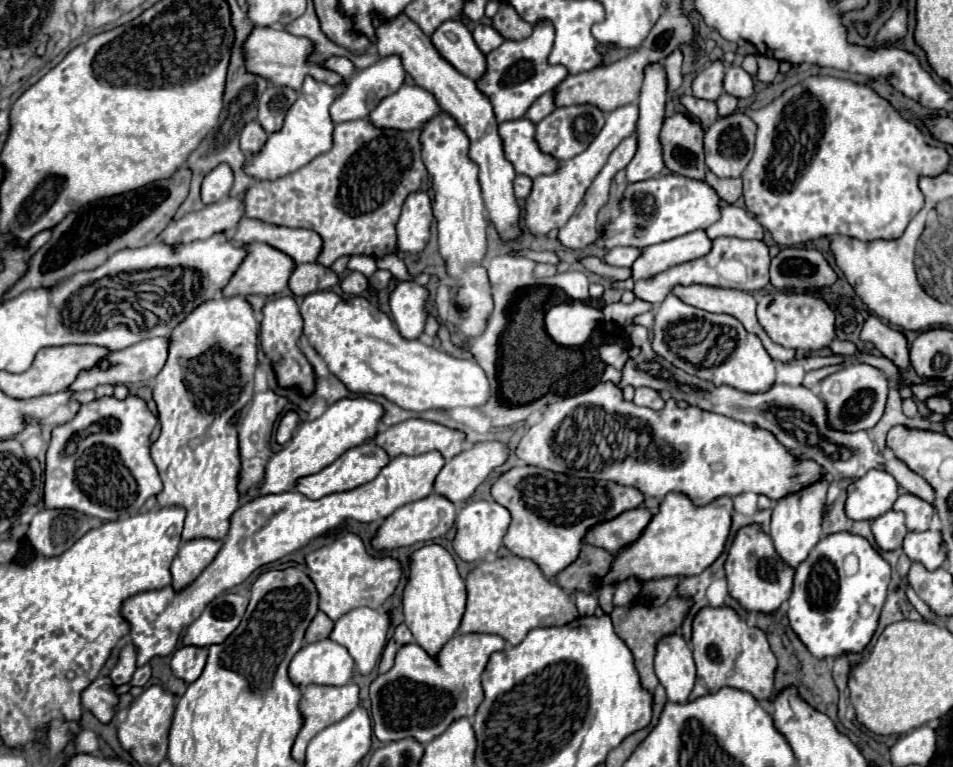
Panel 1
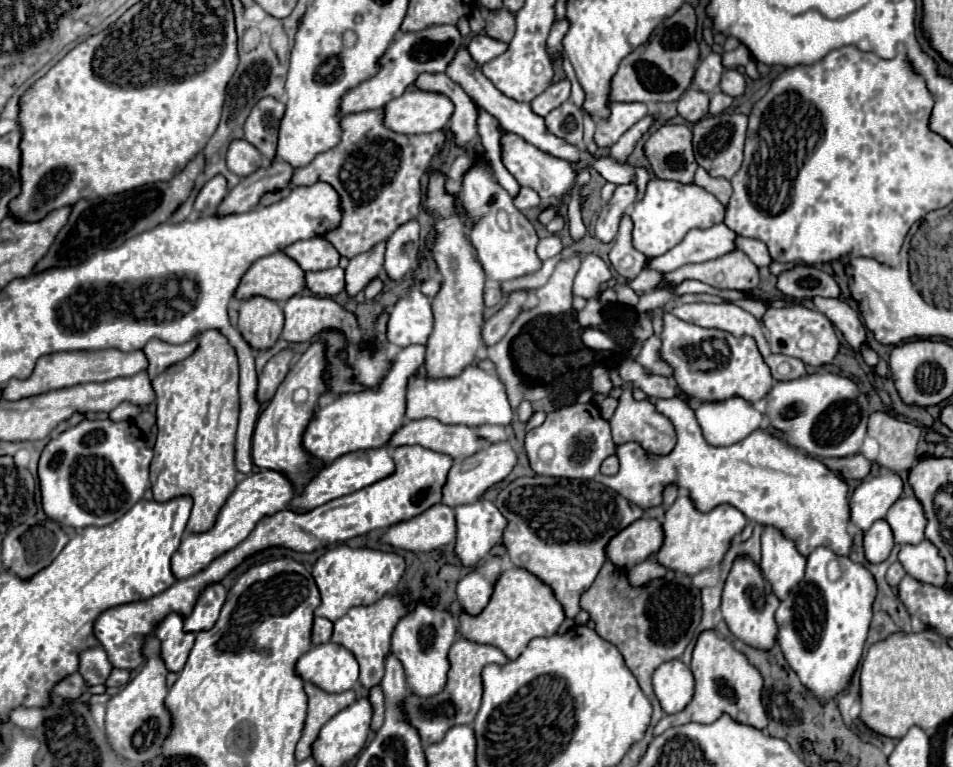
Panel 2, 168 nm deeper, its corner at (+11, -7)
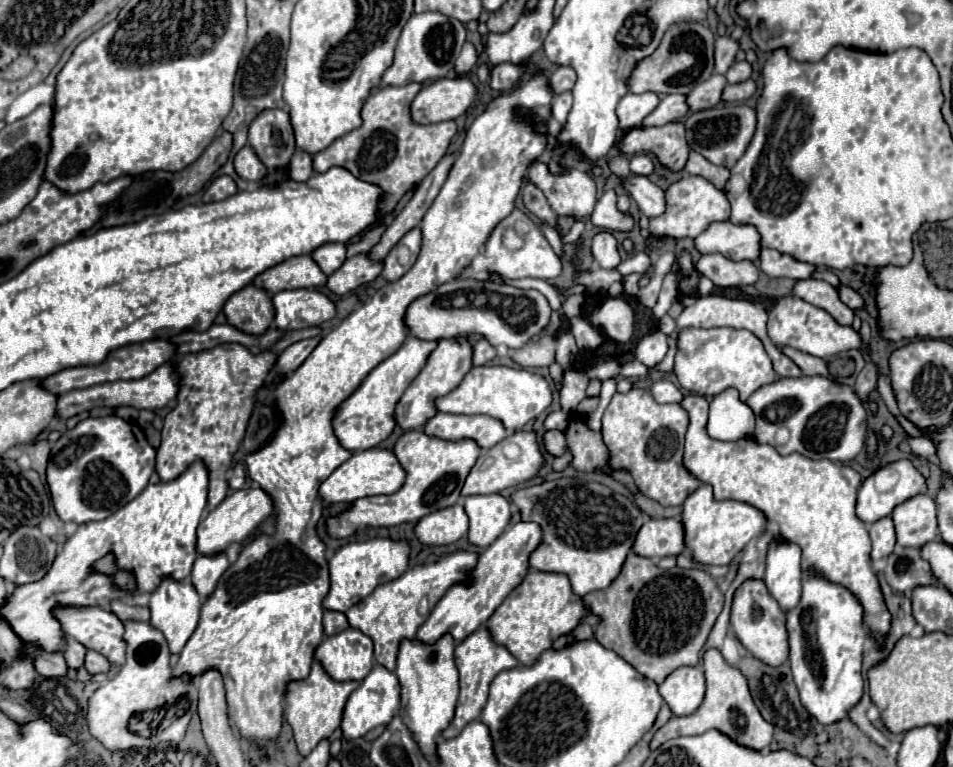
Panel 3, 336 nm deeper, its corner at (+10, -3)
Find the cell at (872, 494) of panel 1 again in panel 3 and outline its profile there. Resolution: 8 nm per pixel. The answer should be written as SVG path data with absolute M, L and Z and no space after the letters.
M903 459L903 461L883 465L863 481L859 495L857 495L857 517L865 523L875 523L883 517L891 515L895 505L907 501L909 497L913 497L917 493L925 493L925 479L923 479L923 475L919 475L919 471L909 461Z

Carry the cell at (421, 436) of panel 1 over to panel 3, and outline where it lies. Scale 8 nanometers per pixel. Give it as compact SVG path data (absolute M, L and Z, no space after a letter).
M437 413L431 419L427 419L427 423L421 429L429 437L437 437L445 441L473 439L481 449L491 449L495 443L507 437L503 423L487 415Z

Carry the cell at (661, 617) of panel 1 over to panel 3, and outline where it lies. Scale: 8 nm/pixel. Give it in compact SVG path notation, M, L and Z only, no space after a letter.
M629 553L621 573L605 589L583 597L587 611L599 615L595 639L621 655L655 683L677 667L697 665L699 651L723 609L723 593L703 569L659 569L651 559Z

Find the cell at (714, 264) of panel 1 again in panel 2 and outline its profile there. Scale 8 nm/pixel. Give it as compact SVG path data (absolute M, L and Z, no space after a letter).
M732 251L724 257L686 265L672 273L664 275L664 283L678 285L684 279L698 279L716 289L736 289L736 291L752 291L758 285L758 267L748 259L744 251Z

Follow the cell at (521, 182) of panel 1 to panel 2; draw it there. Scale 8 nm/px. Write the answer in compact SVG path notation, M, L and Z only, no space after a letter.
M522 187L520 189L520 195L514 199L514 205L524 211L524 209L532 209L532 207L540 207L542 201L540 201L540 195L534 191L534 189L528 189L528 187Z

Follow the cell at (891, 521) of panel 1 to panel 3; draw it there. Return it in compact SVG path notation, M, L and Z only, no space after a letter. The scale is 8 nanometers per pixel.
M883 517L883 519L875 521L875 523L871 523L869 535L871 535L871 543L873 543L873 551L871 551L873 561L883 559L883 557L893 553L895 527L893 527L893 521L889 517Z

